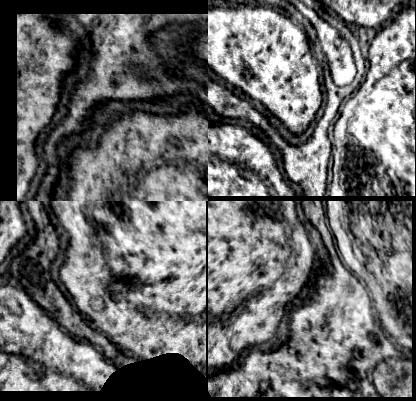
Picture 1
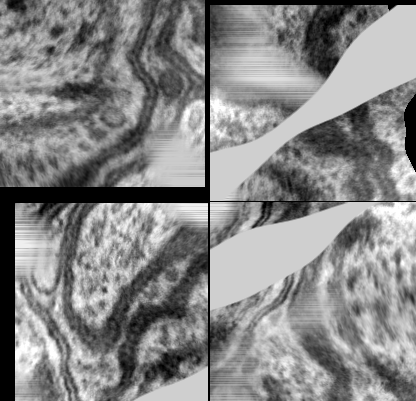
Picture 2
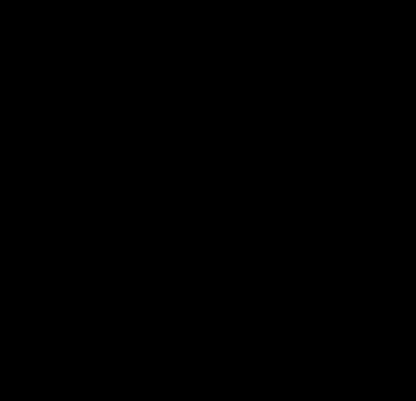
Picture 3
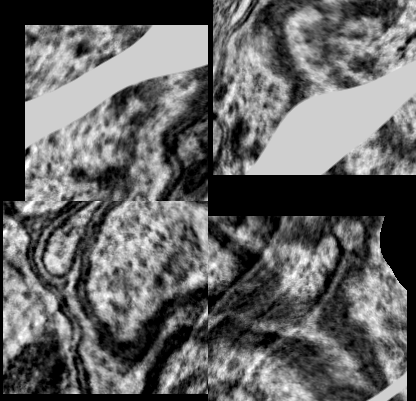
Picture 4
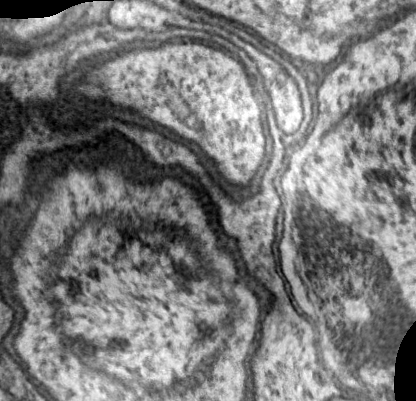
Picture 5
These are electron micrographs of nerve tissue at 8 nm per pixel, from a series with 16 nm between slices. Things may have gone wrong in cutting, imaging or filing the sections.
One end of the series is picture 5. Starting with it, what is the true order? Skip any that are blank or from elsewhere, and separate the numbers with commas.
5, 4, 1, 2

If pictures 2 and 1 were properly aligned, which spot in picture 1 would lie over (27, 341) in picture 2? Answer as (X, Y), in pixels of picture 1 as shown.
(361, 116)

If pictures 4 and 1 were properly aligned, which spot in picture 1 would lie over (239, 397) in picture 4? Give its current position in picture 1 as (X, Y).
(165, 179)

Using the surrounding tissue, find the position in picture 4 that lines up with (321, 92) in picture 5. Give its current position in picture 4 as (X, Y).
(25, 238)

